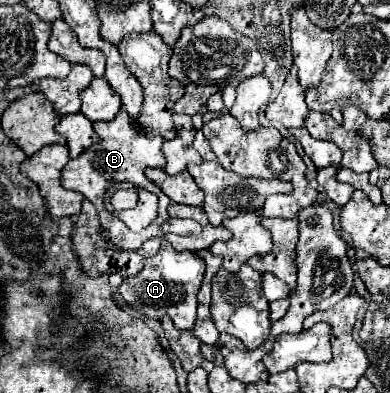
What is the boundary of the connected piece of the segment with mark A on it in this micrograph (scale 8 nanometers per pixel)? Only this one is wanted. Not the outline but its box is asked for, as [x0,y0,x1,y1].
[119,242,205,330]

